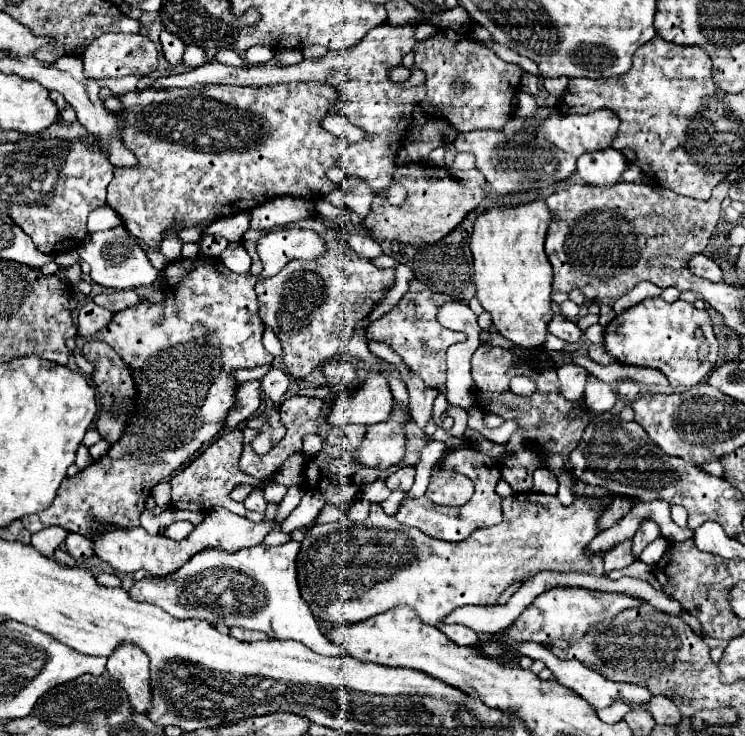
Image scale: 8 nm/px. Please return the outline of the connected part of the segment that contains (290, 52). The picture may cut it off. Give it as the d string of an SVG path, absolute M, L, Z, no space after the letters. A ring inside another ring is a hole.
M280 49L280 51L276 51L276 61L280 65L296 65L302 59L304 57L302 57L302 51L300 49Z

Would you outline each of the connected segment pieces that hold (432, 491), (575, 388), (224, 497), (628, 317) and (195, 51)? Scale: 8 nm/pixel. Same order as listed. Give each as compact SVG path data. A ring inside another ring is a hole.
M432 471L432 481L428 485L426 497L436 505L460 507L470 501L472 493L474 493L474 485L470 483L468 477L456 471Z
M562 365L556 373L562 385L562 395L570 401L580 401L584 397L588 371L578 365Z
M236 427L232 431L228 431L226 435L222 435L220 439L216 439L202 455L198 455L186 469L178 471L172 479L170 479L170 487L172 487L172 507L174 509L188 509L188 511L206 511L214 505L224 507L236 515L244 515L246 509L242 503L234 503L230 499L230 493L234 487L248 483L252 487L264 489L268 483L272 481L256 481L252 477L246 477L246 473L240 473L238 467L238 459L242 453L242 429Z
M662 297L644 299L616 315L604 329L604 347L618 363L662 371L674 391L684 391L692 385L698 385L714 369L718 357L718 339L712 331L708 311L698 311L692 303L686 303L682 299L666 303ZM696 327L702 327L702 333L710 345L704 361L700 361L698 357L700 343L694 335Z
M186 47L184 63L186 63L190 69L194 69L194 67L200 67L200 65L208 63L204 49L200 49L200 47Z

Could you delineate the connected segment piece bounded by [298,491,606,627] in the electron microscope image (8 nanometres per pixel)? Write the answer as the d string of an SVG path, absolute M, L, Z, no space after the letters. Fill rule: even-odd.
M534 491L510 495L502 501L504 521L500 525L478 529L472 537L460 543L432 539L418 529L400 525L394 517L388 517L380 505L372 505L364 523L352 523L348 517L342 517L336 523L314 525L306 531L298 553L300 593L322 627L330 627L334 623L358 623L398 605L410 605L422 621L428 625L440 625L456 607L494 605L508 585L526 581L544 569L604 575L602 559L588 559L584 549L598 535L598 519L606 507L600 499L576 499L574 503L574 507L564 507L556 495L550 497ZM386 531L394 531L394 537L398 535L398 543L390 543L390 539L386 539Z

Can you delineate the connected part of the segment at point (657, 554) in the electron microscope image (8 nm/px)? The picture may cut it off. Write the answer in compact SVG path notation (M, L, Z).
M660 535L656 541L652 541L652 543L642 551L640 561L644 561L646 565L654 565L654 563L662 557L662 553L666 551L666 547L668 547L668 539Z

